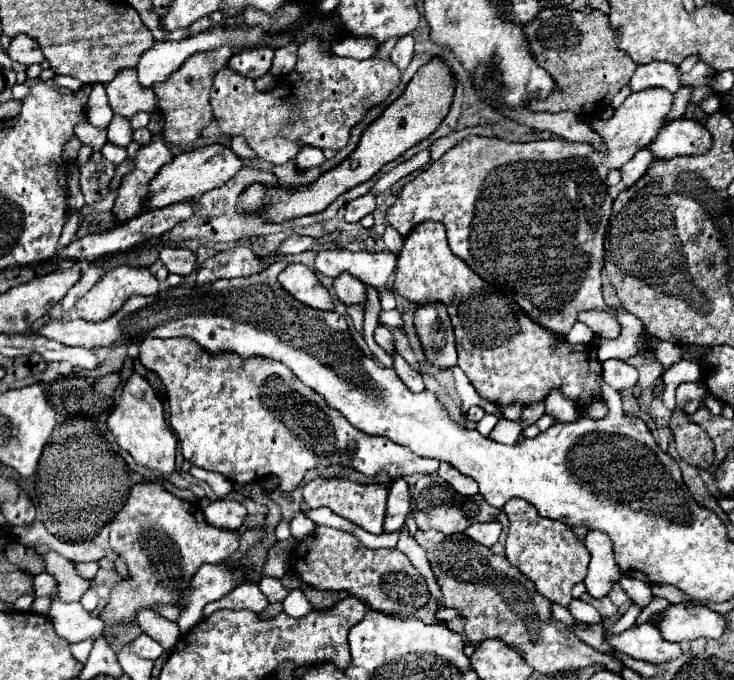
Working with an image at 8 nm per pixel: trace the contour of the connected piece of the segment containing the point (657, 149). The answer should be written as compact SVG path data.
M680 118L664 124L650 150L656 158L668 160L680 154L706 154L712 148L710 132L696 120Z

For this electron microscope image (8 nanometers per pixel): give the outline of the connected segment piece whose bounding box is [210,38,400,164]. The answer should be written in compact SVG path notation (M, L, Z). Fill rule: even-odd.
M308 38L304 44L298 46L298 64L296 68L280 78L280 82L270 92L256 90L254 82L242 76L236 76L230 68L222 68L214 76L210 103L214 118L217 120L222 132L229 137L244 136L248 146L264 160L272 164L284 164L292 160L302 144L310 144L316 148L332 148L340 150L346 146L350 138L352 126L364 116L366 108L380 104L392 88L400 82L400 72L390 60L354 60L354 58L340 58L332 52L320 52L320 42L316 38Z

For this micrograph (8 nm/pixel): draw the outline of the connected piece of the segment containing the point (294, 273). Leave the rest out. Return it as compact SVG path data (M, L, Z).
M288 264L288 268L280 272L278 282L302 304L318 310L334 310L328 290L318 282L316 274L306 264Z

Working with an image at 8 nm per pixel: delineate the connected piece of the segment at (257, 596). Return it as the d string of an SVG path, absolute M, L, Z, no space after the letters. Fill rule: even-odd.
M242 582L240 586L236 586L228 596L216 600L216 602L210 602L204 606L202 610L202 616L208 618L212 612L216 610L224 610L224 608L230 608L230 610L252 610L252 612L262 612L264 608L268 606L268 600L266 596L260 592L258 584L254 582Z

